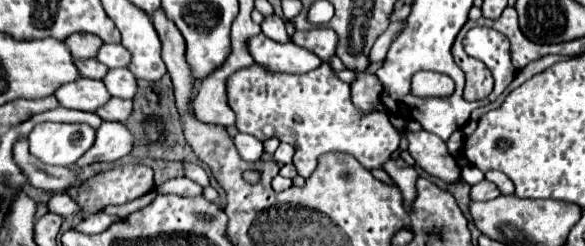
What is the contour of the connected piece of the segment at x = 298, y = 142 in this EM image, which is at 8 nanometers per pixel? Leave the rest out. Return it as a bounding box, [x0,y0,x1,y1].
[227,28,399,178]

